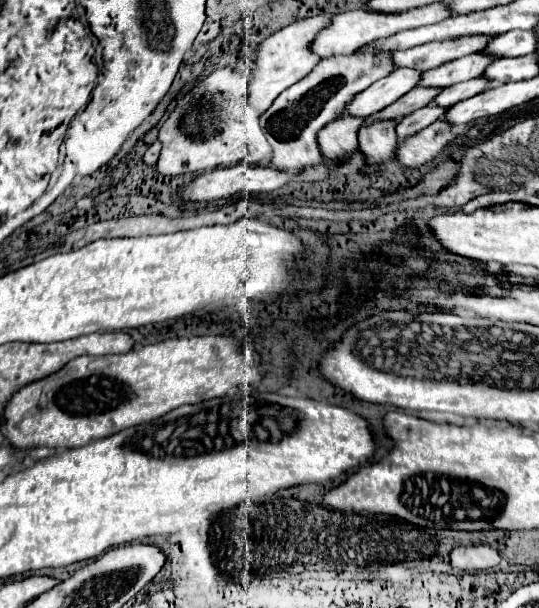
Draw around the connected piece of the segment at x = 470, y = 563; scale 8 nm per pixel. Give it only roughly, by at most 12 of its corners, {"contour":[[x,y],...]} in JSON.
{"contour":[[457,546],[451,568],[483,572],[501,562],[491,546]]}

